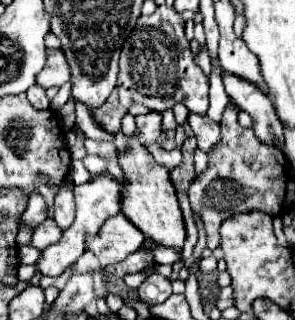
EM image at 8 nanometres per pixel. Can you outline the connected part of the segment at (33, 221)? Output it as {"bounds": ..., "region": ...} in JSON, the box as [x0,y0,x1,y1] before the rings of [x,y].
{"bounds":[21,193,47,229],"region":[[[33,193],[33,197],[29,197],[29,205],[27,211],[21,217],[21,223],[25,223],[27,227],[35,229],[37,225],[41,225],[47,219],[47,209],[45,209],[45,201],[43,197],[37,197],[37,193]]]}

